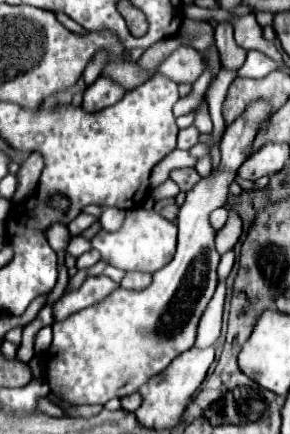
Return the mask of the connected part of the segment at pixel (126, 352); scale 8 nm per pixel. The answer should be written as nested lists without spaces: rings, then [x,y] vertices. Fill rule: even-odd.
[[[262,101],[252,103],[240,119],[236,119],[232,125],[226,127],[226,133],[220,141],[222,159],[220,159],[218,169],[212,171],[208,177],[202,177],[196,183],[196,187],[186,193],[186,201],[180,207],[178,221],[176,221],[176,225],[178,225],[176,255],[166,267],[162,267],[154,273],[154,279],[146,289],[142,289],[142,291],[118,289],[104,301],[100,301],[92,307],[86,307],[74,315],[70,315],[68,319],[54,321],[54,325],[52,325],[54,341],[52,341],[50,349],[46,351],[46,381],[58,397],[68,401],[70,405],[106,405],[114,397],[118,397],[118,399],[128,397],[132,393],[138,393],[138,389],[142,385],[146,385],[150,381],[150,377],[162,373],[172,363],[174,357],[178,357],[180,353],[188,351],[194,345],[202,311],[210,303],[210,299],[216,291],[216,281],[218,281],[216,267],[218,267],[220,255],[214,247],[216,231],[210,225],[210,213],[226,203],[228,191],[230,191],[230,185],[234,183],[238,167],[252,153],[252,143],[254,143],[254,135],[258,131],[258,121],[266,113],[268,113],[268,103],[262,103]]]

